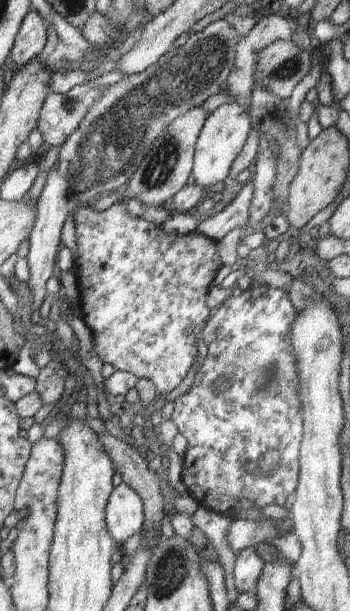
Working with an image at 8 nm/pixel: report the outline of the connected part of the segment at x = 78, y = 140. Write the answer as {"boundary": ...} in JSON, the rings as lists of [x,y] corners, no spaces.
{"boundary":[[[225,18],[219,19],[190,35],[178,51],[167,52],[145,71],[105,87],[102,96],[92,103],[79,127],[60,147],[58,161],[49,170],[46,184],[38,197],[38,217],[29,236],[30,250],[26,256],[30,271],[26,283],[31,296],[32,313],[39,308],[48,308],[48,303],[45,301],[48,296],[45,283],[53,277],[53,269],[58,261],[57,249],[61,243],[61,229],[67,216],[75,213],[81,206],[93,204],[100,197],[119,189],[125,181],[129,181],[139,163],[151,149],[153,141],[164,133],[166,125],[187,110],[201,106],[206,99],[220,91],[221,83],[227,79],[234,66],[236,45],[239,40],[240,35],[233,26]]]}

